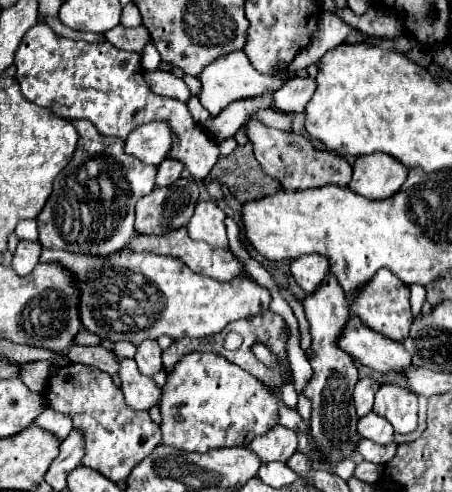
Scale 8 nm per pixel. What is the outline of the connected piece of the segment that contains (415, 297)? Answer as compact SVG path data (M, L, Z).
M414 285L414 287L410 287L410 305L412 305L412 313L414 315L418 315L420 313L420 309L422 309L422 305L424 305L424 297L426 297L426 289L424 287L418 287L418 285Z

